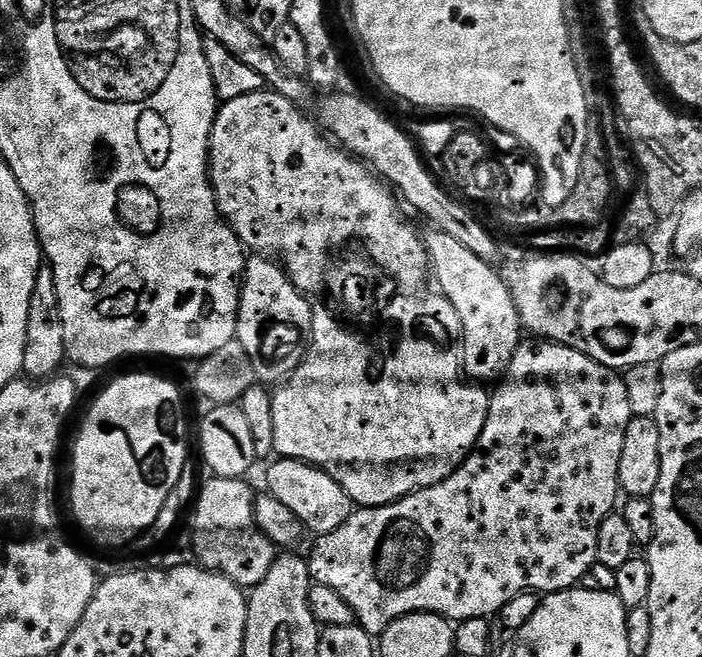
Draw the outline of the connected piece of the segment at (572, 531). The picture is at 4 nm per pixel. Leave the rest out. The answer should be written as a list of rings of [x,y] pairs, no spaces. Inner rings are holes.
[[[528,338],[518,346],[508,372],[502,378],[503,383],[497,392],[491,393],[488,402],[488,421],[476,443],[476,449],[464,459],[464,465],[450,478],[434,486],[412,492],[406,498],[396,500],[381,508],[360,508],[353,519],[337,530],[325,532],[315,537],[316,545],[312,556],[307,557],[308,568],[313,581],[322,586],[330,586],[334,594],[342,594],[356,615],[356,623],[367,630],[374,638],[379,638],[398,618],[415,612],[433,612],[447,620],[459,622],[470,618],[492,618],[511,600],[519,598],[523,592],[563,592],[566,588],[575,588],[580,580],[593,567],[597,567],[598,530],[605,518],[613,515],[616,499],[621,499],[618,462],[622,462],[622,442],[626,442],[626,426],[630,426],[633,415],[630,410],[630,394],[626,394],[626,382],[617,369],[607,368],[594,358],[564,344],[554,344],[543,338]]]

